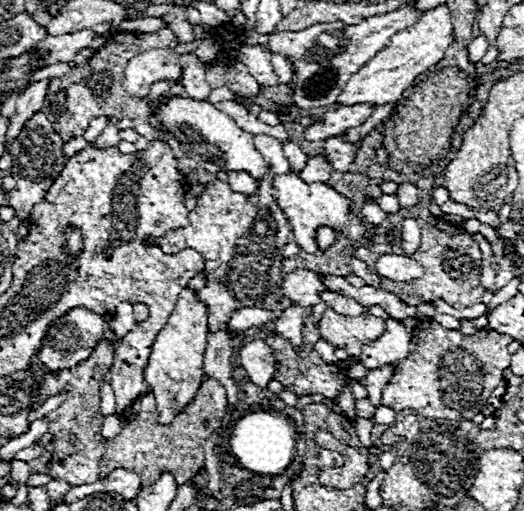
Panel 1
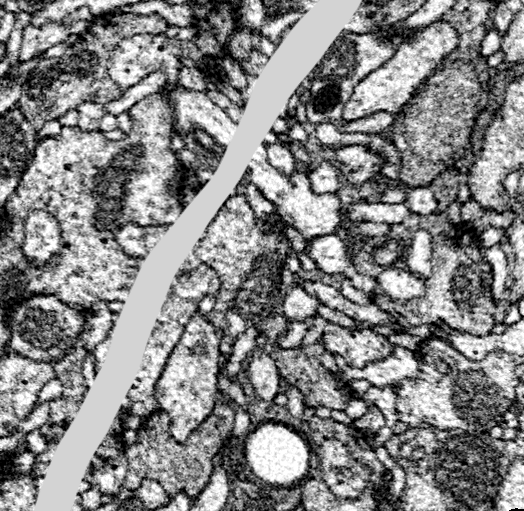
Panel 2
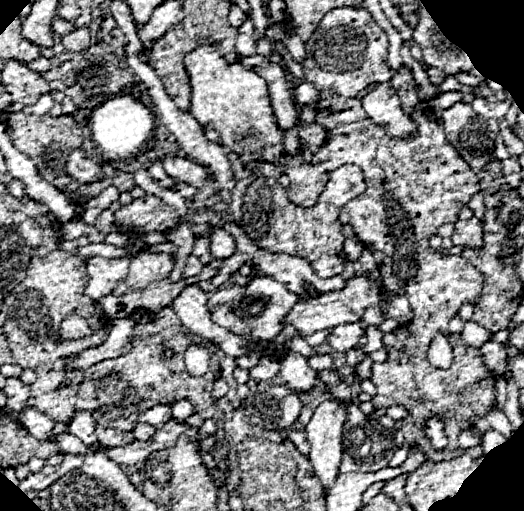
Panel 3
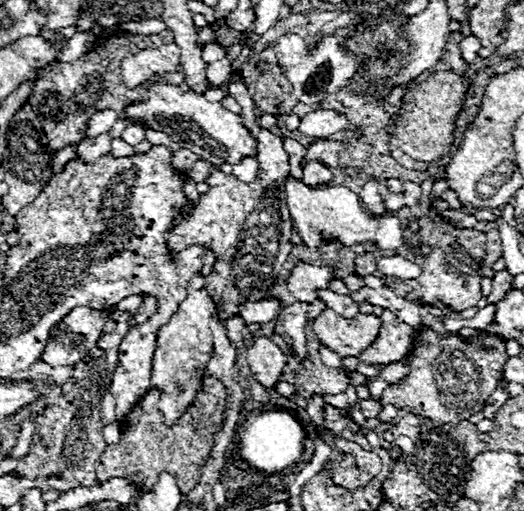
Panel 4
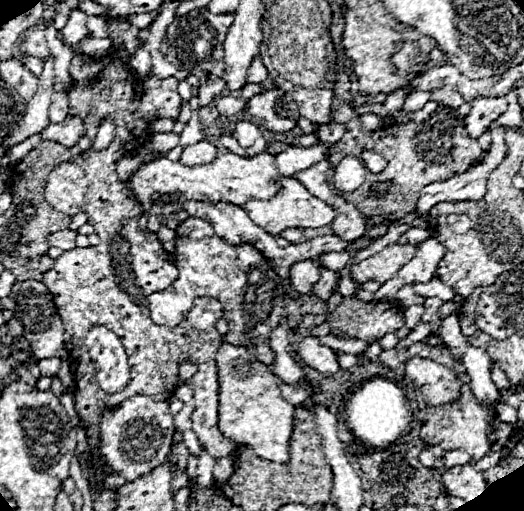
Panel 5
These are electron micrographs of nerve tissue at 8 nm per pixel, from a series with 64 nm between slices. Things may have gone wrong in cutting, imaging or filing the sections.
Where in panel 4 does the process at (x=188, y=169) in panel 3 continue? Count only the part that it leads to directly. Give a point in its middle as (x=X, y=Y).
(x=265, y=360)

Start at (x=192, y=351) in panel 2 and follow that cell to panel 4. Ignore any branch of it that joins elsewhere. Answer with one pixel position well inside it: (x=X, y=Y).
(x=185, y=346)

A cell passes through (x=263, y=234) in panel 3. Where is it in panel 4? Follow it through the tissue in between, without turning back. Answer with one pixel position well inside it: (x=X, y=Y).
(x=249, y=228)

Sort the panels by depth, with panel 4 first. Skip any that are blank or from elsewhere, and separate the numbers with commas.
4, 1, 2, 5, 3

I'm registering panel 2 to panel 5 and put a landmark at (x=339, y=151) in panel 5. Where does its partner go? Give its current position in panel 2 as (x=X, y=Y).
(x=402, y=224)

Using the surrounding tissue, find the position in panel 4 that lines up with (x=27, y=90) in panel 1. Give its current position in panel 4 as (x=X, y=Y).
(x=16, y=87)

